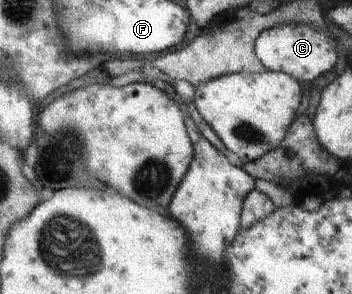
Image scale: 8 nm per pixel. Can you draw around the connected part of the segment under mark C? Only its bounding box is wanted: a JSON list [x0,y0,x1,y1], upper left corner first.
[253,24,336,81]

